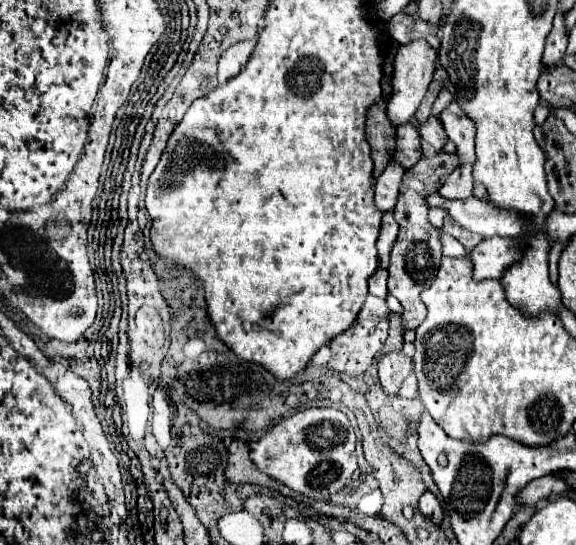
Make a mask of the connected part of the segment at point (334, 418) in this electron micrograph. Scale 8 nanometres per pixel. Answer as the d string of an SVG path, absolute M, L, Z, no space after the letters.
M308 408L274 424L250 450L258 470L310 500L328 500L342 490L358 468L356 434L348 416L334 408Z

